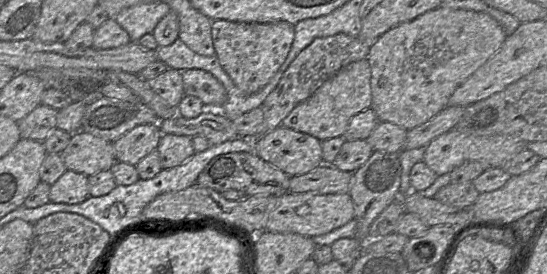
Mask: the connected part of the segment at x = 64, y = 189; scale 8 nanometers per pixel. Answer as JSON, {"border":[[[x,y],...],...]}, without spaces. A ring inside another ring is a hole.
{"border":[[[71,170],[51,185],[49,199],[56,204],[80,204],[89,196],[89,177]]]}

